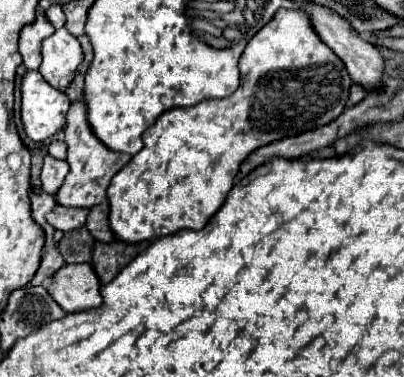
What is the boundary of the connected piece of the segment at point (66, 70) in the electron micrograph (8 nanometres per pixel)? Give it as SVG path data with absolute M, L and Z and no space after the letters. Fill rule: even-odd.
M66 28L56 30L42 42L40 74L54 88L66 90L66 86L74 80L74 72L80 62L82 62L80 44Z

